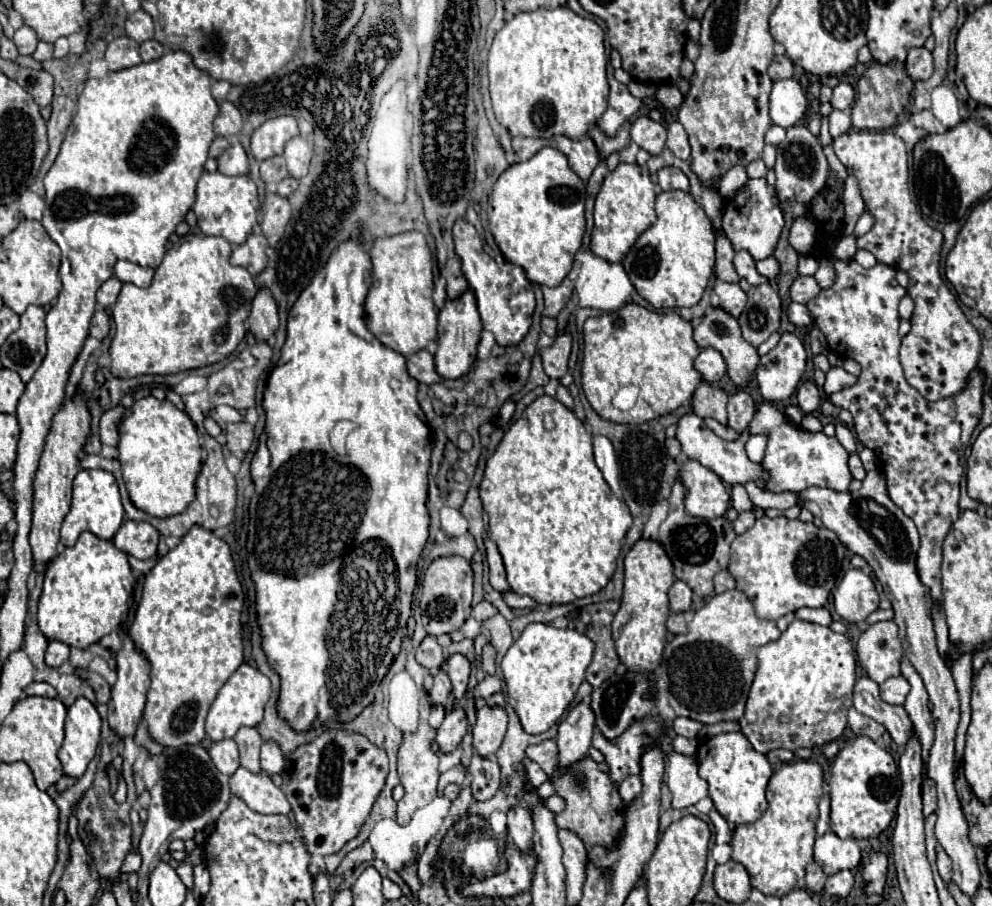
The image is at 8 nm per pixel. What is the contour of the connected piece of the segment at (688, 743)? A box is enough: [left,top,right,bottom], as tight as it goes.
[672,737,698,755]

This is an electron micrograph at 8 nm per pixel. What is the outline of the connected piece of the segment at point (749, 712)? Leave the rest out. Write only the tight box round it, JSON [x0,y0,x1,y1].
[740,619,856,753]

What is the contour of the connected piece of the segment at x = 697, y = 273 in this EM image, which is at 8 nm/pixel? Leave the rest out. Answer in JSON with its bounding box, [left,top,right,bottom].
[622,191,714,309]

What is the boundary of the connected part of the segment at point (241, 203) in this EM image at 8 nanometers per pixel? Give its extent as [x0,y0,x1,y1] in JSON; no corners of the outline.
[192,171,260,245]

